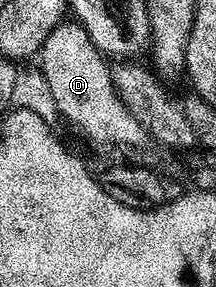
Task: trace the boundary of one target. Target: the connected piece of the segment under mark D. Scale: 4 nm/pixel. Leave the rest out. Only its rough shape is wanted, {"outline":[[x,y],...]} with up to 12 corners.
{"outline":[[65,20],[41,47],[60,117],[103,152],[139,152],[127,108],[88,32]]}

